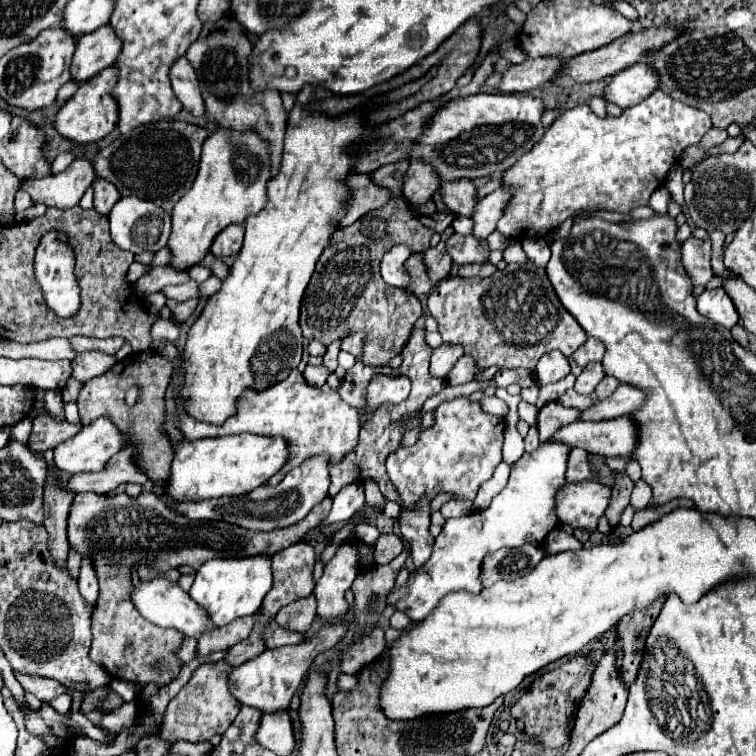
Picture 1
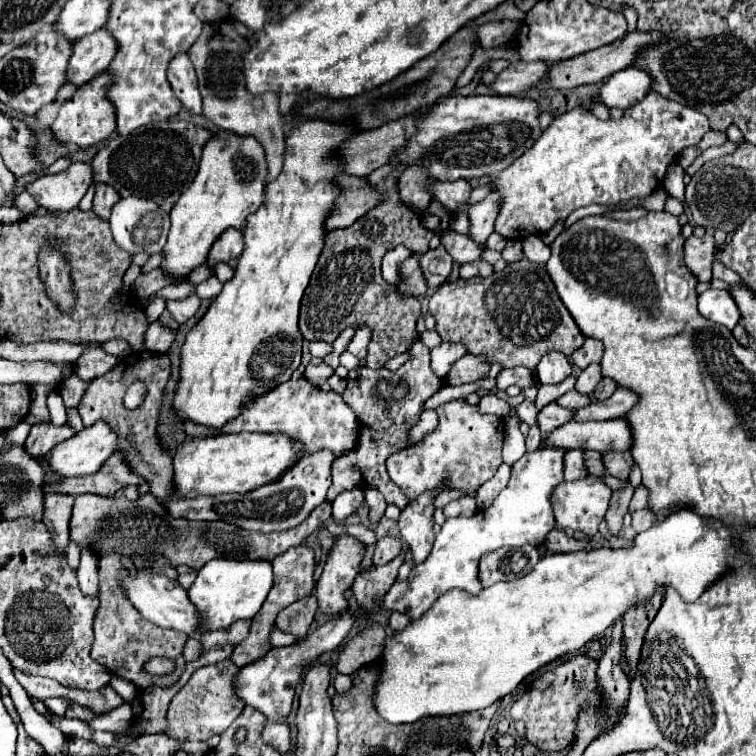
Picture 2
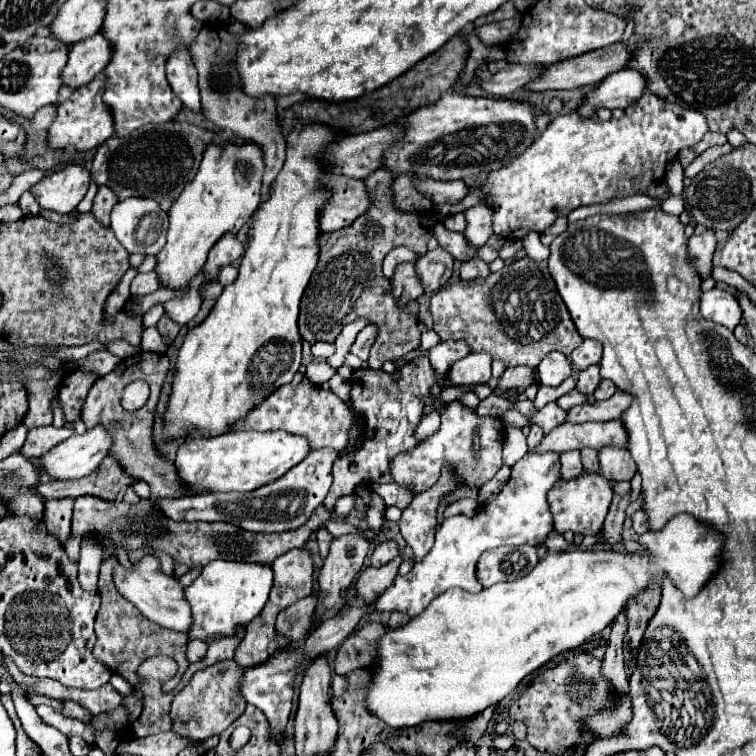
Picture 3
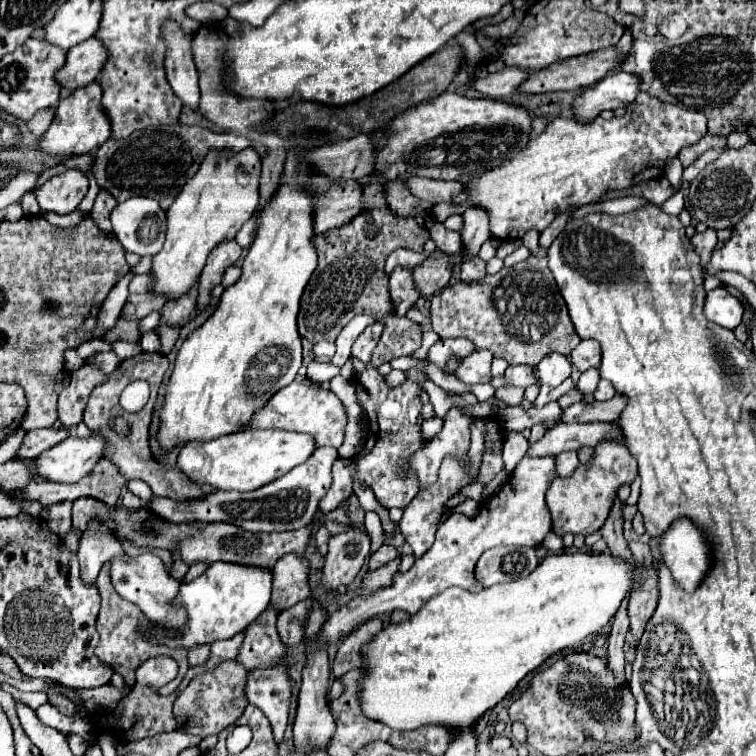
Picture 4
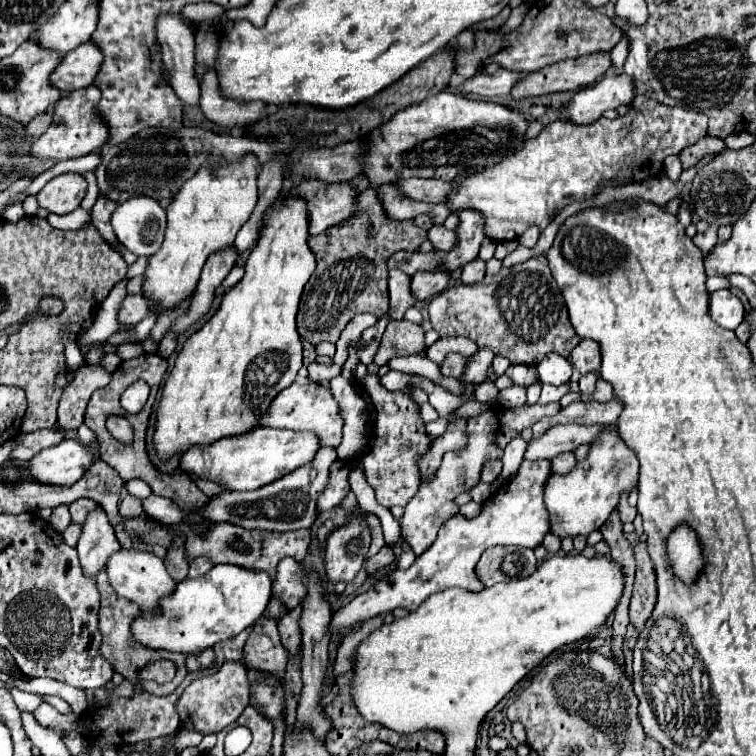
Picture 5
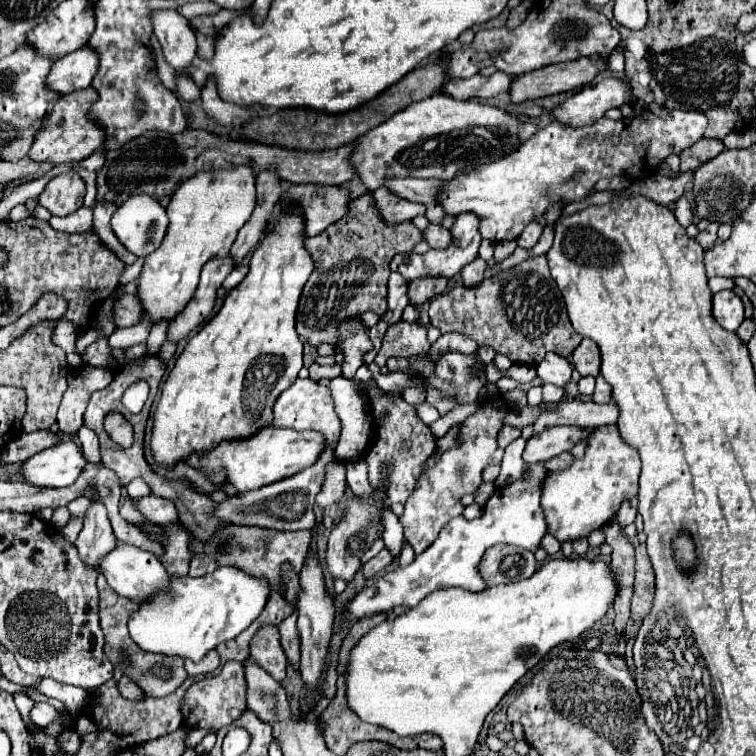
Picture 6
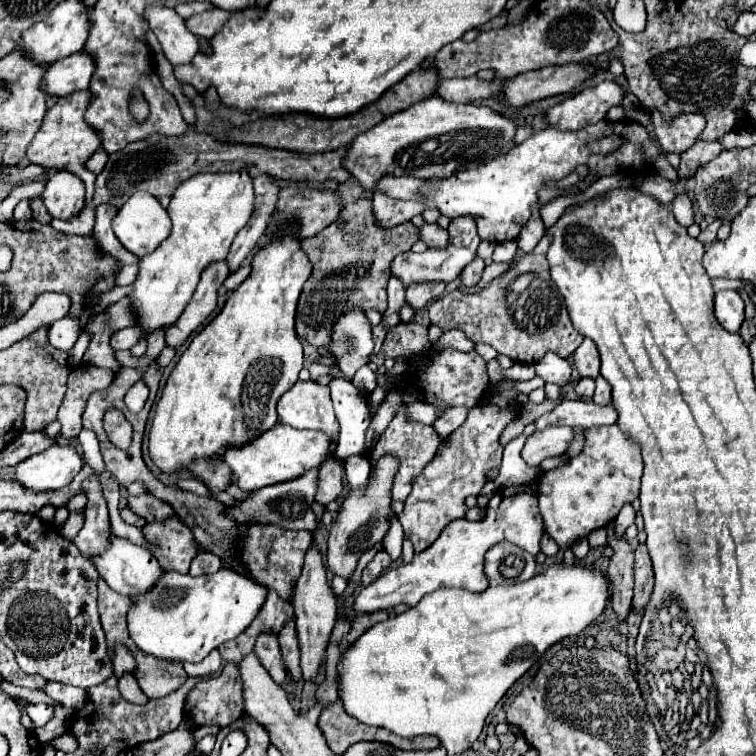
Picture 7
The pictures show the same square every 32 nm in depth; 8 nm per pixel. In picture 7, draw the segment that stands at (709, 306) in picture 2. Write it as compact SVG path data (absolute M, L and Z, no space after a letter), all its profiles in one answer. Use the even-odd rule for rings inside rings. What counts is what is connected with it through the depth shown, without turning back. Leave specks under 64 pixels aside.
M722 290L714 296L714 314L716 320L728 330L738 332L744 322L744 302L736 290Z

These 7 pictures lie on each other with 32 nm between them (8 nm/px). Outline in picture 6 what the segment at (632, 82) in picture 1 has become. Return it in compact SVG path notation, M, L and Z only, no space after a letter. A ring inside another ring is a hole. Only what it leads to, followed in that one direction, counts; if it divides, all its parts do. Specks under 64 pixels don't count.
M604 78L594 86L586 86L554 110L554 118L568 126L588 126L604 116L610 108L620 108L632 98L626 78Z

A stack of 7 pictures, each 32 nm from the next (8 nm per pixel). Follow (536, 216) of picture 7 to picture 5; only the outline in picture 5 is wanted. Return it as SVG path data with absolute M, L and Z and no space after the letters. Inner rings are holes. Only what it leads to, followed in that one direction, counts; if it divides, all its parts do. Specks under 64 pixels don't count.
M532 226L532 228L528 228L528 230L518 238L518 242L520 242L522 246L526 246L526 248L534 248L536 242L538 242L538 236L540 236L540 228Z

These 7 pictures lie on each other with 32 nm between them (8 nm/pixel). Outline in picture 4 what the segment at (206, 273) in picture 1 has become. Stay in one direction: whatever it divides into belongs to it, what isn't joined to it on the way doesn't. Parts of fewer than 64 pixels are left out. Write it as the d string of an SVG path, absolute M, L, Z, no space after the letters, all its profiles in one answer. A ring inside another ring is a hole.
M199 279L190 291L175 301L168 301L162 308L159 324L182 325L195 317L197 313Z

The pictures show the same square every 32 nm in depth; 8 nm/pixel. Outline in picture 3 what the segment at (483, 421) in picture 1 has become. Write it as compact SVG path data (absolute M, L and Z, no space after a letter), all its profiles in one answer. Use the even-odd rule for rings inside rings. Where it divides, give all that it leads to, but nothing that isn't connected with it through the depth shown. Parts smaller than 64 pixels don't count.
M450 402L440 412L442 424L436 434L422 440L414 450L408 454L398 454L390 462L390 474L392 478L410 488L412 494L420 494L434 486L438 482L438 476L442 476L442 466L450 464L456 468L456 482L458 486L482 486L486 484L502 466L502 440L504 440L504 424L500 418L494 416L478 416L474 408L468 408L464 404ZM474 438L480 438L480 450L474 450Z

